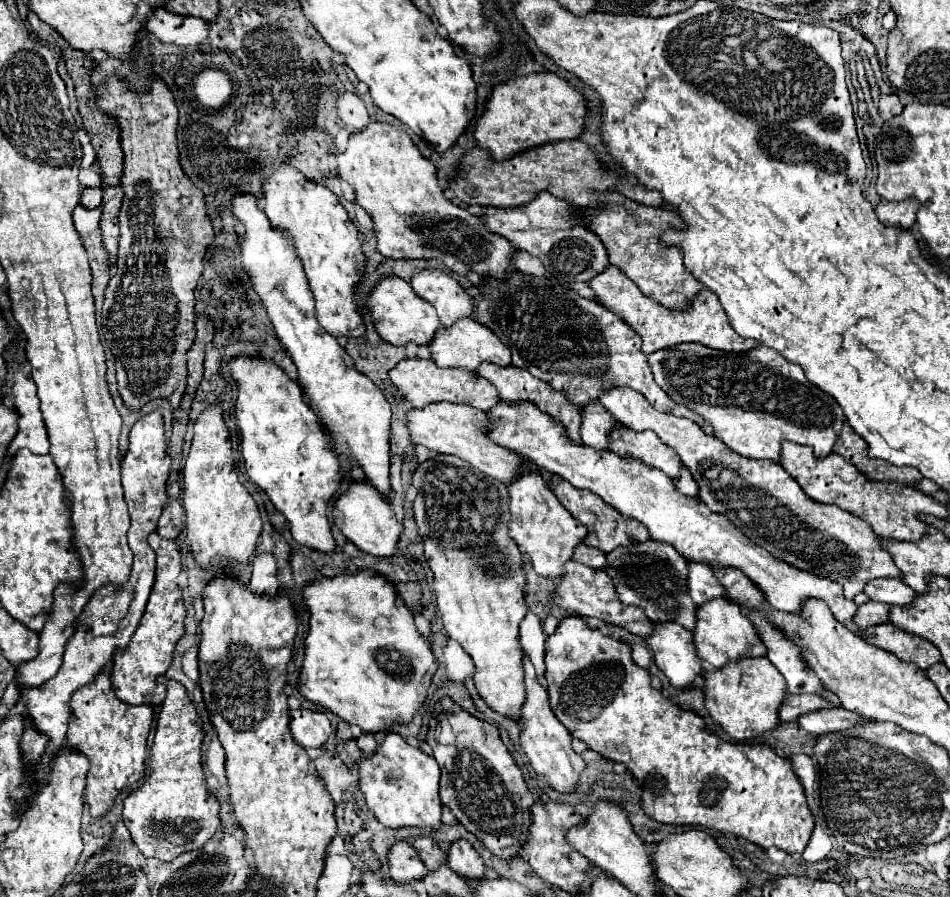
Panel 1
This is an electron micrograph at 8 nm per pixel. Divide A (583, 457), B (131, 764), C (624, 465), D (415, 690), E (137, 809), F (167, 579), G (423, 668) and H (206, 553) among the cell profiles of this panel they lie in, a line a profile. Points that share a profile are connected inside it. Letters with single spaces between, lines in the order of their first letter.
A C
B
D G
E
F
H

